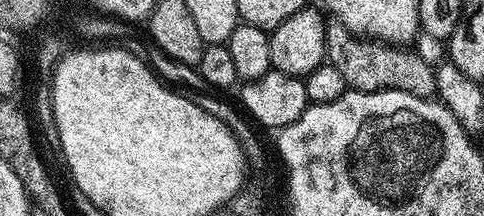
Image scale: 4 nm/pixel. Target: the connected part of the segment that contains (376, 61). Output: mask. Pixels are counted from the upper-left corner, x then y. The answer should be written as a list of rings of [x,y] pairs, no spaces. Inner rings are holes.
[[[332,22],[324,30],[324,54],[327,63],[332,64],[334,70],[339,70],[342,78],[346,78],[349,89],[357,92],[398,90],[399,92],[409,92],[415,96],[425,98],[436,96],[436,74],[433,65],[424,62],[416,50],[409,50],[404,46],[393,46],[383,42],[363,40],[352,35],[344,25]]]

